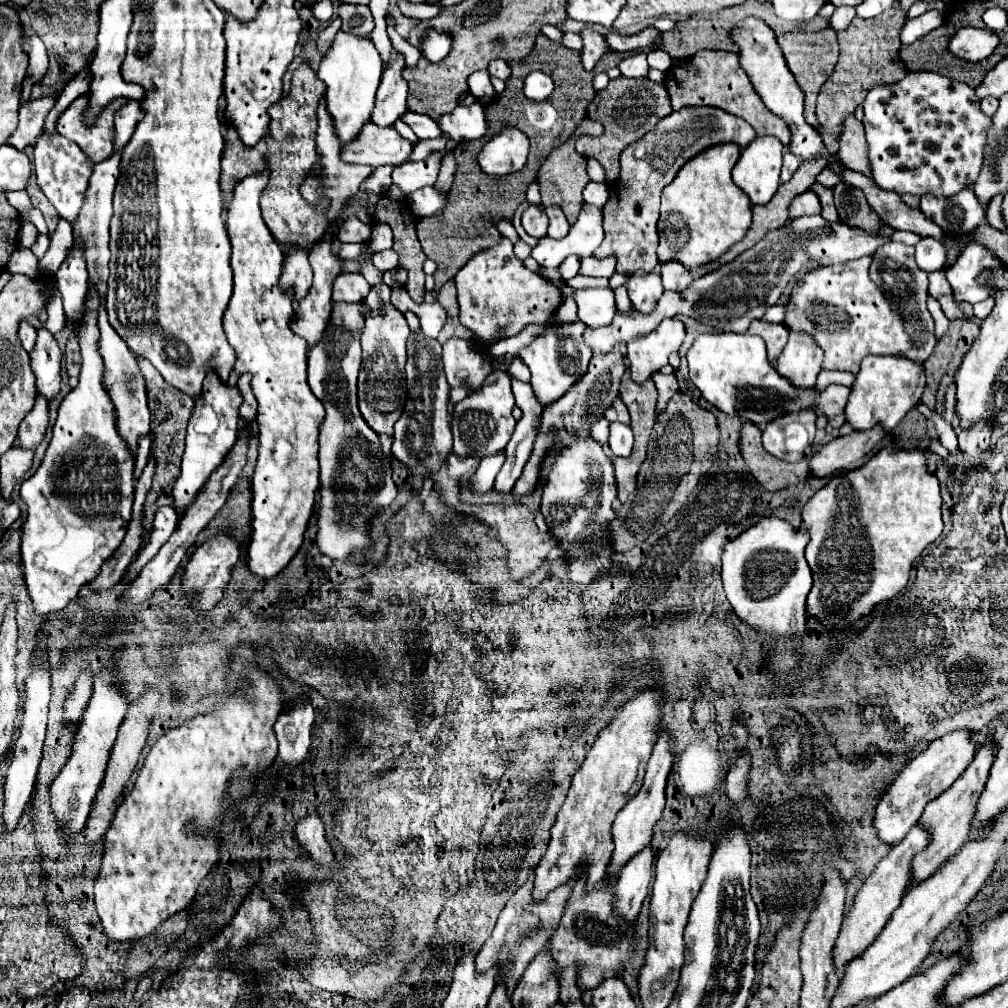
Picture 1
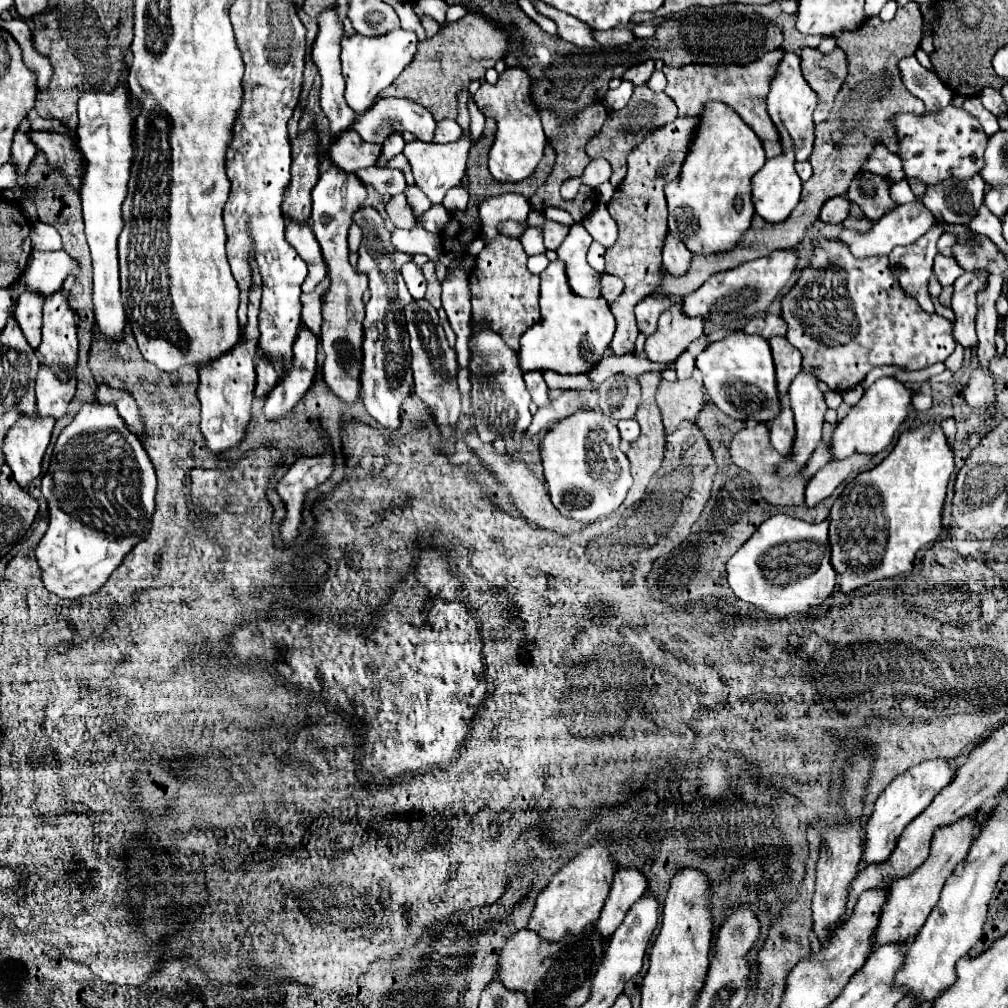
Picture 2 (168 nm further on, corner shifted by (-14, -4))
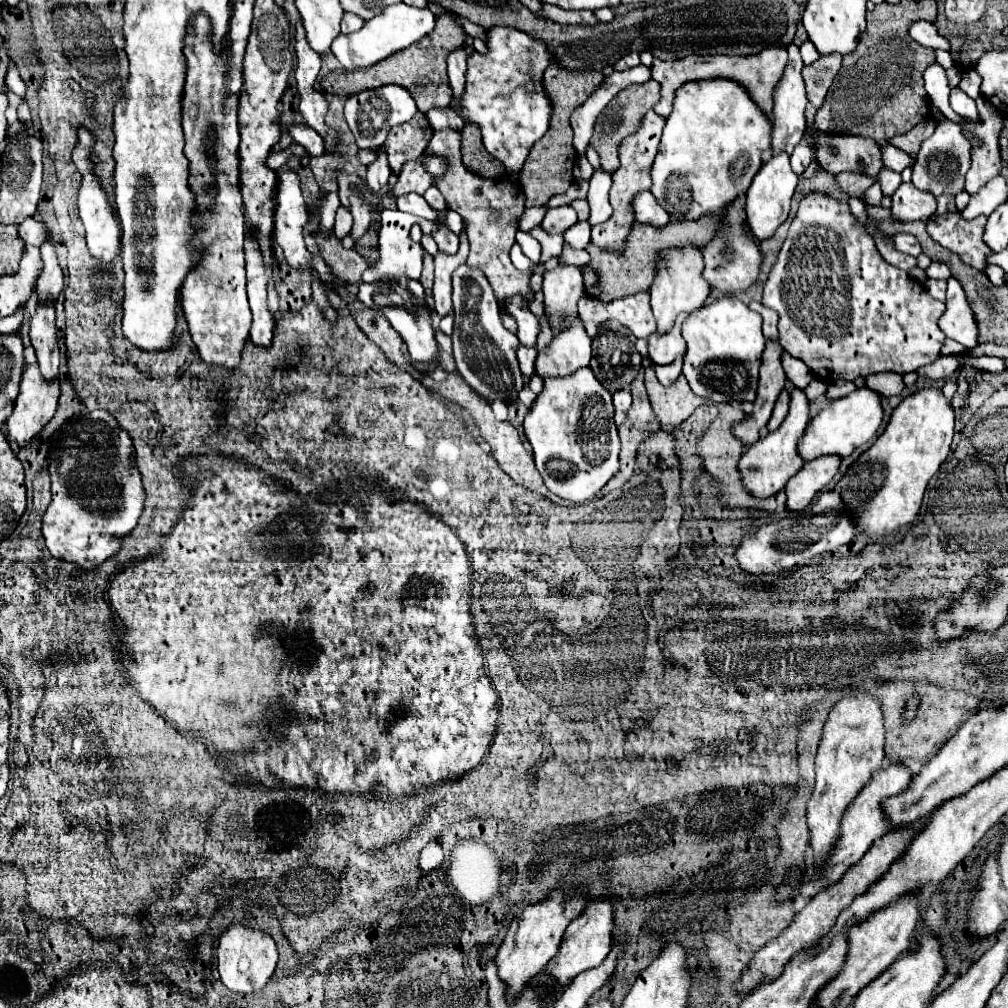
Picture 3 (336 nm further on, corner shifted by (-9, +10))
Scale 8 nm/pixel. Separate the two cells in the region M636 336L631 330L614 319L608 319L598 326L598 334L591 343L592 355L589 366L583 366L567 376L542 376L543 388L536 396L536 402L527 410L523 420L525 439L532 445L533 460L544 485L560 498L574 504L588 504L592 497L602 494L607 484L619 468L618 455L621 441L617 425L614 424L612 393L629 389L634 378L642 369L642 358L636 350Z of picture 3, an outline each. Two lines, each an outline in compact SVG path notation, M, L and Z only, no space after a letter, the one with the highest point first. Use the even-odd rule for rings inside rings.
M608 319L598 326L598 334L594 336L591 343L593 350L589 367L602 386L605 386L611 393L615 390L630 390L632 381L643 369L643 356L636 350L636 341L636 336L631 333L631 330L614 319Z
M583 366L567 376L542 376L543 388L536 396L536 402L527 410L523 420L525 439L532 445L533 460L544 485L560 498L574 504L588 504L592 497L602 494L607 484L619 468L618 455L621 441L617 425L614 424L612 393L607 390L589 366Z

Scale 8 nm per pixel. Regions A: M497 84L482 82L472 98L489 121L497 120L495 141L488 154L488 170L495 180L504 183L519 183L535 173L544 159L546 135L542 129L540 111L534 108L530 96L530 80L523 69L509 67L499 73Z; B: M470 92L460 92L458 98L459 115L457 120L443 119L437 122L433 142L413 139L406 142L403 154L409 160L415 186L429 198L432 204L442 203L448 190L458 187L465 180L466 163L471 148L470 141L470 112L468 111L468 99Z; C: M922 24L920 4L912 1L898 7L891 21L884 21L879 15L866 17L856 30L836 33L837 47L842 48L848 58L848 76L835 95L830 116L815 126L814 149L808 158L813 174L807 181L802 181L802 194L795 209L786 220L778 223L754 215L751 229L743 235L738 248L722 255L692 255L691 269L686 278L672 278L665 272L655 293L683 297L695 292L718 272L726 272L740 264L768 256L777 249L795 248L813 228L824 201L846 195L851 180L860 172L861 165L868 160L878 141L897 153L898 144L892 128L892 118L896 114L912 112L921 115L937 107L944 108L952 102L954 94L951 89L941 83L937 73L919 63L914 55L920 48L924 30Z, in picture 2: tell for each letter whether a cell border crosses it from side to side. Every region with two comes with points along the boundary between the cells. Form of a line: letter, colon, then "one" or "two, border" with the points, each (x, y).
A: one
B: two, border (457, 119), (463, 131), (459, 139), (446, 143), (433, 142)
C: two, border (913, 55), (903, 57), (897, 63), (897, 68), (902, 83), (923, 103), (926, 110)

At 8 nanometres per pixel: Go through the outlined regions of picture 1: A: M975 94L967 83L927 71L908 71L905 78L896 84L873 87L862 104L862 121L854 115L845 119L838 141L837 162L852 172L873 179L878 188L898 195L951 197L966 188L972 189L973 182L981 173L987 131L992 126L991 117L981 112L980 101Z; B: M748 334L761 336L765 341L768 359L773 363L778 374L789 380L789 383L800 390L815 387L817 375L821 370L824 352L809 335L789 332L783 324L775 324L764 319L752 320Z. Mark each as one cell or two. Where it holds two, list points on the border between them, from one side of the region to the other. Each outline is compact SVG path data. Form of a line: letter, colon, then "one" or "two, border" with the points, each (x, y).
A: two, border (862, 121), (868, 150), (872, 178)
B: two, border (790, 332), (785, 345), (773, 364)

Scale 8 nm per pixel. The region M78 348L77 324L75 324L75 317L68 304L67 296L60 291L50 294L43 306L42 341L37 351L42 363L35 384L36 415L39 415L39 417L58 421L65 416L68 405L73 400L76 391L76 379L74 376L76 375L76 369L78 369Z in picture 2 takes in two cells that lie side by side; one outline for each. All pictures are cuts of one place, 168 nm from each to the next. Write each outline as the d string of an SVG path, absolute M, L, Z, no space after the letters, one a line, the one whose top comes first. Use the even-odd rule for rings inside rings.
M60 291L50 294L43 306L42 341L37 351L42 365L52 370L60 383L67 383L69 379L74 378L78 369L78 348L77 324L67 296Z
M41 365L35 384L36 415L55 421L63 419L69 403L73 400L75 391L75 377L69 379L67 383L60 383L52 370Z

